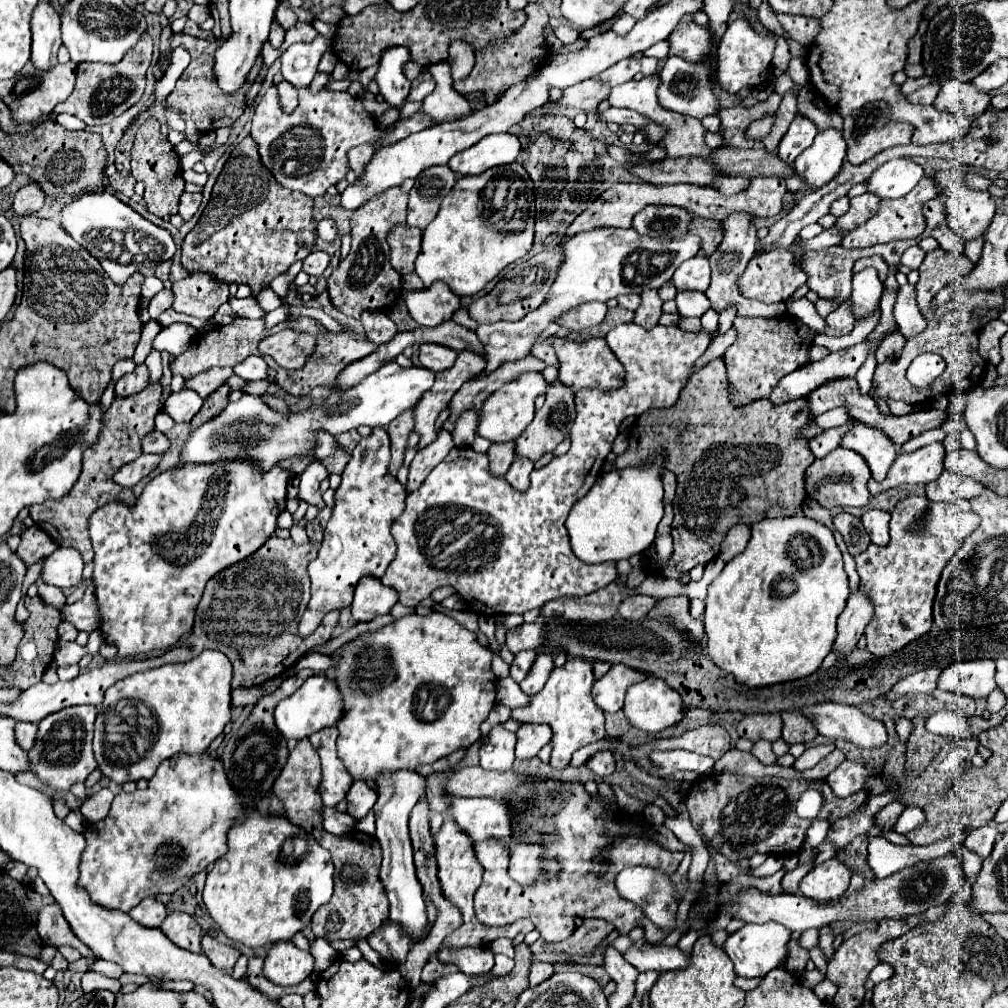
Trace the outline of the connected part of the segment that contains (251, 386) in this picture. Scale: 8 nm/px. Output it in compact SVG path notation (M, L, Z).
M251 381L251 383L245 383L241 387L241 391L243 393L253 393L253 395L265 395L267 387L269 387L269 383L265 383L265 381Z

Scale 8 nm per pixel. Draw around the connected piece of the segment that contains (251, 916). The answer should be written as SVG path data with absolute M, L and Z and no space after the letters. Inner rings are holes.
M251 811L241 823L235 823L229 829L227 849L229 851L207 873L203 901L221 931L245 947L263 947L267 943L289 941L299 929L311 923L313 913L333 895L333 863L329 851L325 851L313 839L313 835L293 825L287 817L261 815L259 811Z

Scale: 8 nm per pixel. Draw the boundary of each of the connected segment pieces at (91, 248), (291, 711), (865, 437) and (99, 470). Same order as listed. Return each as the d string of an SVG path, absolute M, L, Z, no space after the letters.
M83 193L61 209L61 227L85 247L113 279L113 283L125 283L133 273L153 269L157 263L167 261L175 255L175 243L169 231L149 223L145 217L135 213L129 205L121 203L115 195Z
M311 675L291 697L283 699L275 709L275 723L277 729L283 733L285 739L295 737L303 739L309 737L325 727L333 727L343 717L343 695L337 683L327 675Z
M857 423L853 425L841 439L841 445L845 449L853 449L871 467L873 479L885 479L891 463L897 457L893 441L879 431L877 427L871 427L867 423Z
M149 385L139 395L131 397L117 397L113 405L105 413L105 425L97 437L97 441L87 447L83 455L83 469L69 491L65 499L59 501L45 501L41 505L31 505L31 519L39 529L43 529L57 545L73 547L83 555L83 561L93 561L93 547L89 539L89 515L97 511L97 507L103 507L105 503L117 501L125 505L133 505L137 499L131 489L123 489L113 483L113 475L117 469L121 469L125 463L137 459L141 455L141 439L153 431L155 427L155 415L159 413L159 397L161 397L161 385Z

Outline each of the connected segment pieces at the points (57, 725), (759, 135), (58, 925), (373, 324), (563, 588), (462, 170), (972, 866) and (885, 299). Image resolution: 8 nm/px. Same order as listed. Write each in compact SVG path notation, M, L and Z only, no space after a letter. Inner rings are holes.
M75 705L63 711L57 711L49 717L45 717L39 723L39 735L29 751L29 759L33 765L33 773L49 785L51 789L69 791L69 787L77 781L85 781L87 775L97 767L93 759L93 723L97 717L97 709L93 705Z
M765 117L765 119L759 119L759 121L751 123L751 127L749 127L749 131L747 131L749 137L759 143L759 141L769 133L769 129L773 127L773 121L775 121L775 117Z
M57 903L41 907L41 913L37 915L37 933L41 935L41 941L45 945L71 945L75 947L83 957L93 957L89 947L85 947L71 931L69 923L65 923L65 917L61 913L61 907Z
M363 311L361 323L365 327L367 339L373 341L373 343L377 343L377 345L387 343L397 333L395 323L383 311Z
M623 323L607 333L607 343L615 357L623 363L627 371L625 387L603 393L599 389L583 389L575 395L577 419L571 429L571 449L555 457L549 465L531 473L531 487L525 493L515 491L505 479L491 477L487 455L475 453L471 447L451 449L449 455L427 475L421 489L407 495L405 511L393 521L391 531L397 545L397 557L387 567L381 583L393 587L399 595L399 603L415 607L421 599L429 597L437 587L453 587L477 615L507 615L525 613L537 609L543 603L559 597L583 597L597 589L607 587L617 579L615 563L587 565L581 563L569 545L569 535L565 529L565 519L571 507L587 495L587 491L597 481L605 457L613 449L613 441L619 433L623 419L633 415L643 415L649 409L673 407L679 391L689 379L693 363L705 353L709 345L709 335L705 331L685 333L679 327L657 325L651 331L635 323Z
M509 133L487 135L473 147L453 155L449 161L449 167L459 177L477 175L491 167L513 163L517 159L519 151L521 151L521 143L517 141L515 135L509 135Z
M963 843L955 847L955 853L961 855L961 863L963 863L963 869L965 869L967 877L973 877L973 875L977 875L977 873L981 871L981 863L983 863L983 859L981 859L979 855L971 853Z
M885 291L883 297L881 297L881 317L879 317L879 323L877 327L869 333L869 340L878 340L887 333L895 331L898 327L895 327L895 319L893 319L893 303L895 303L895 291Z

